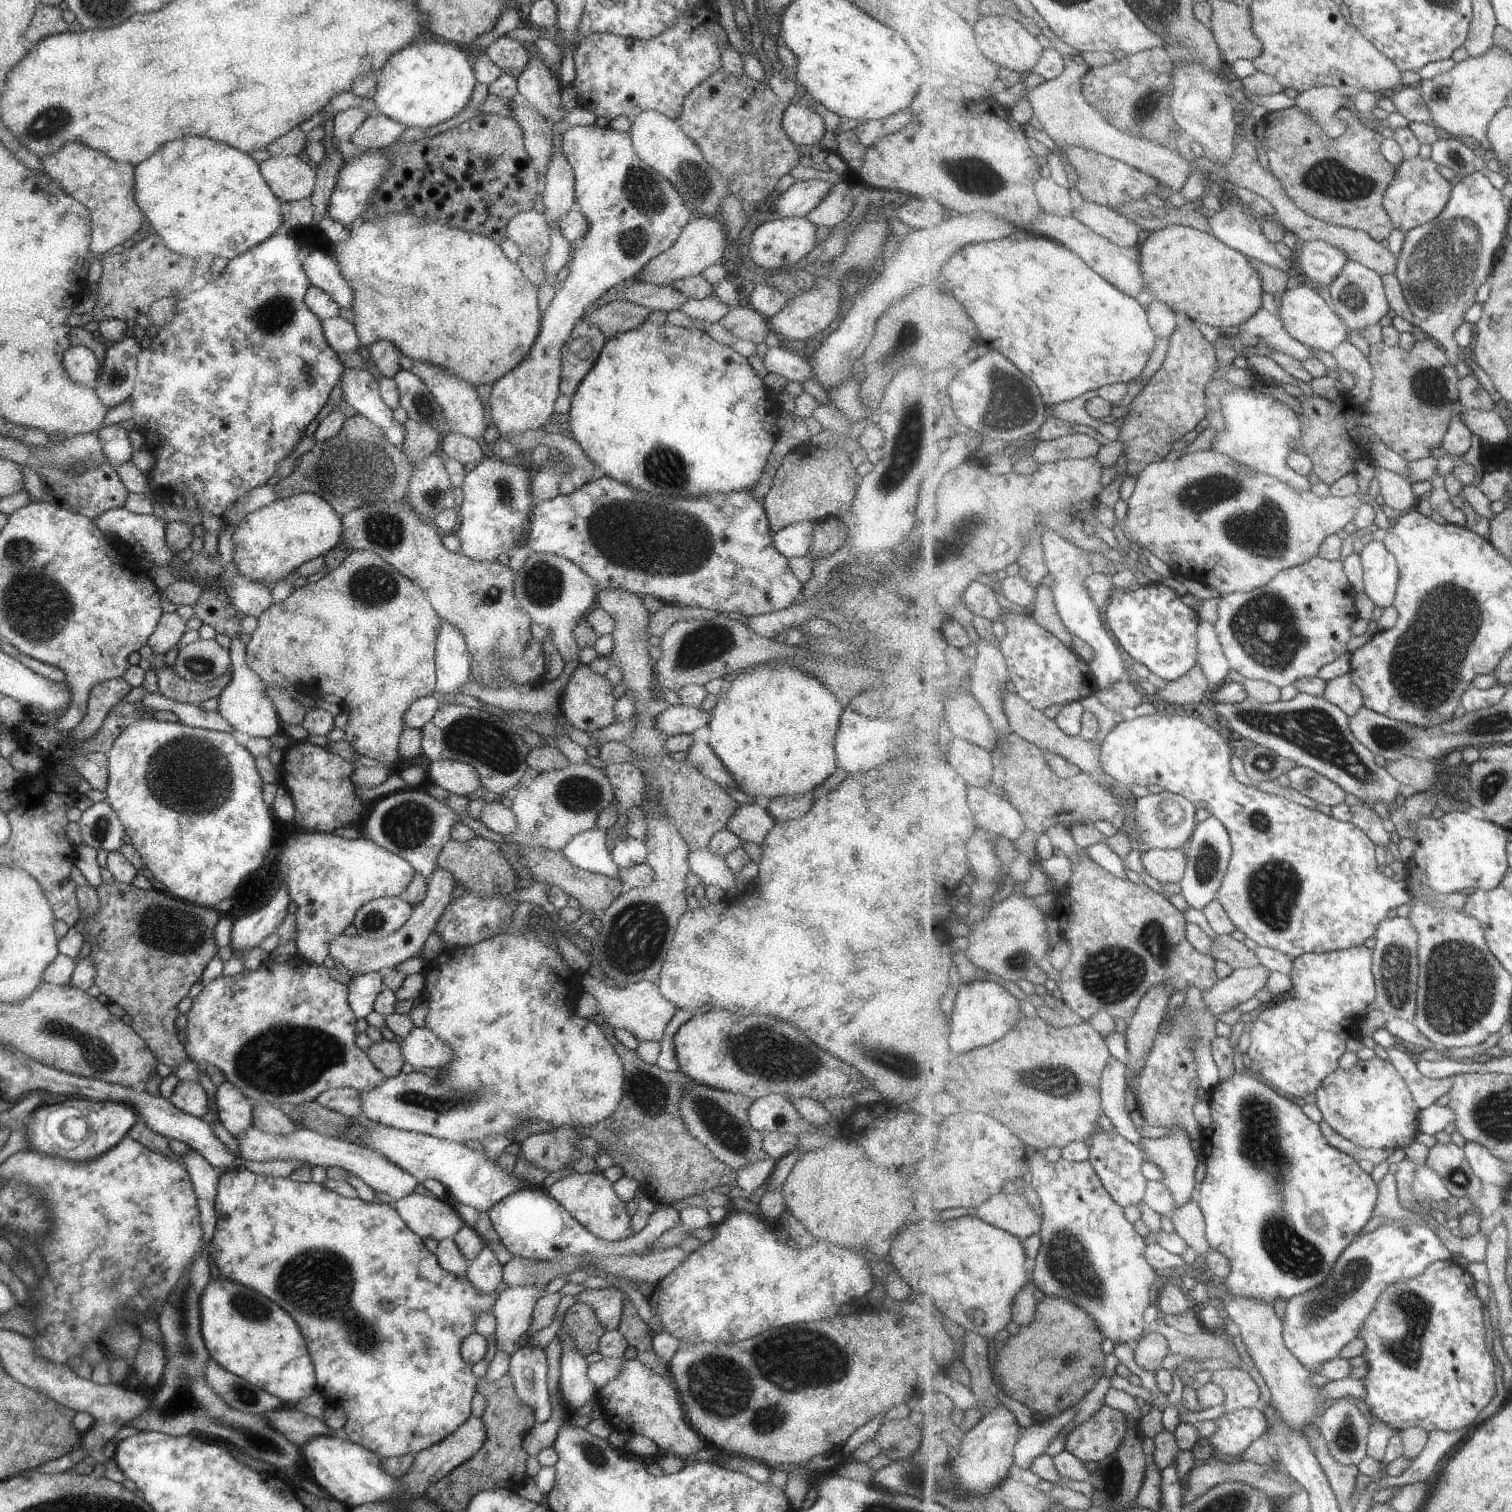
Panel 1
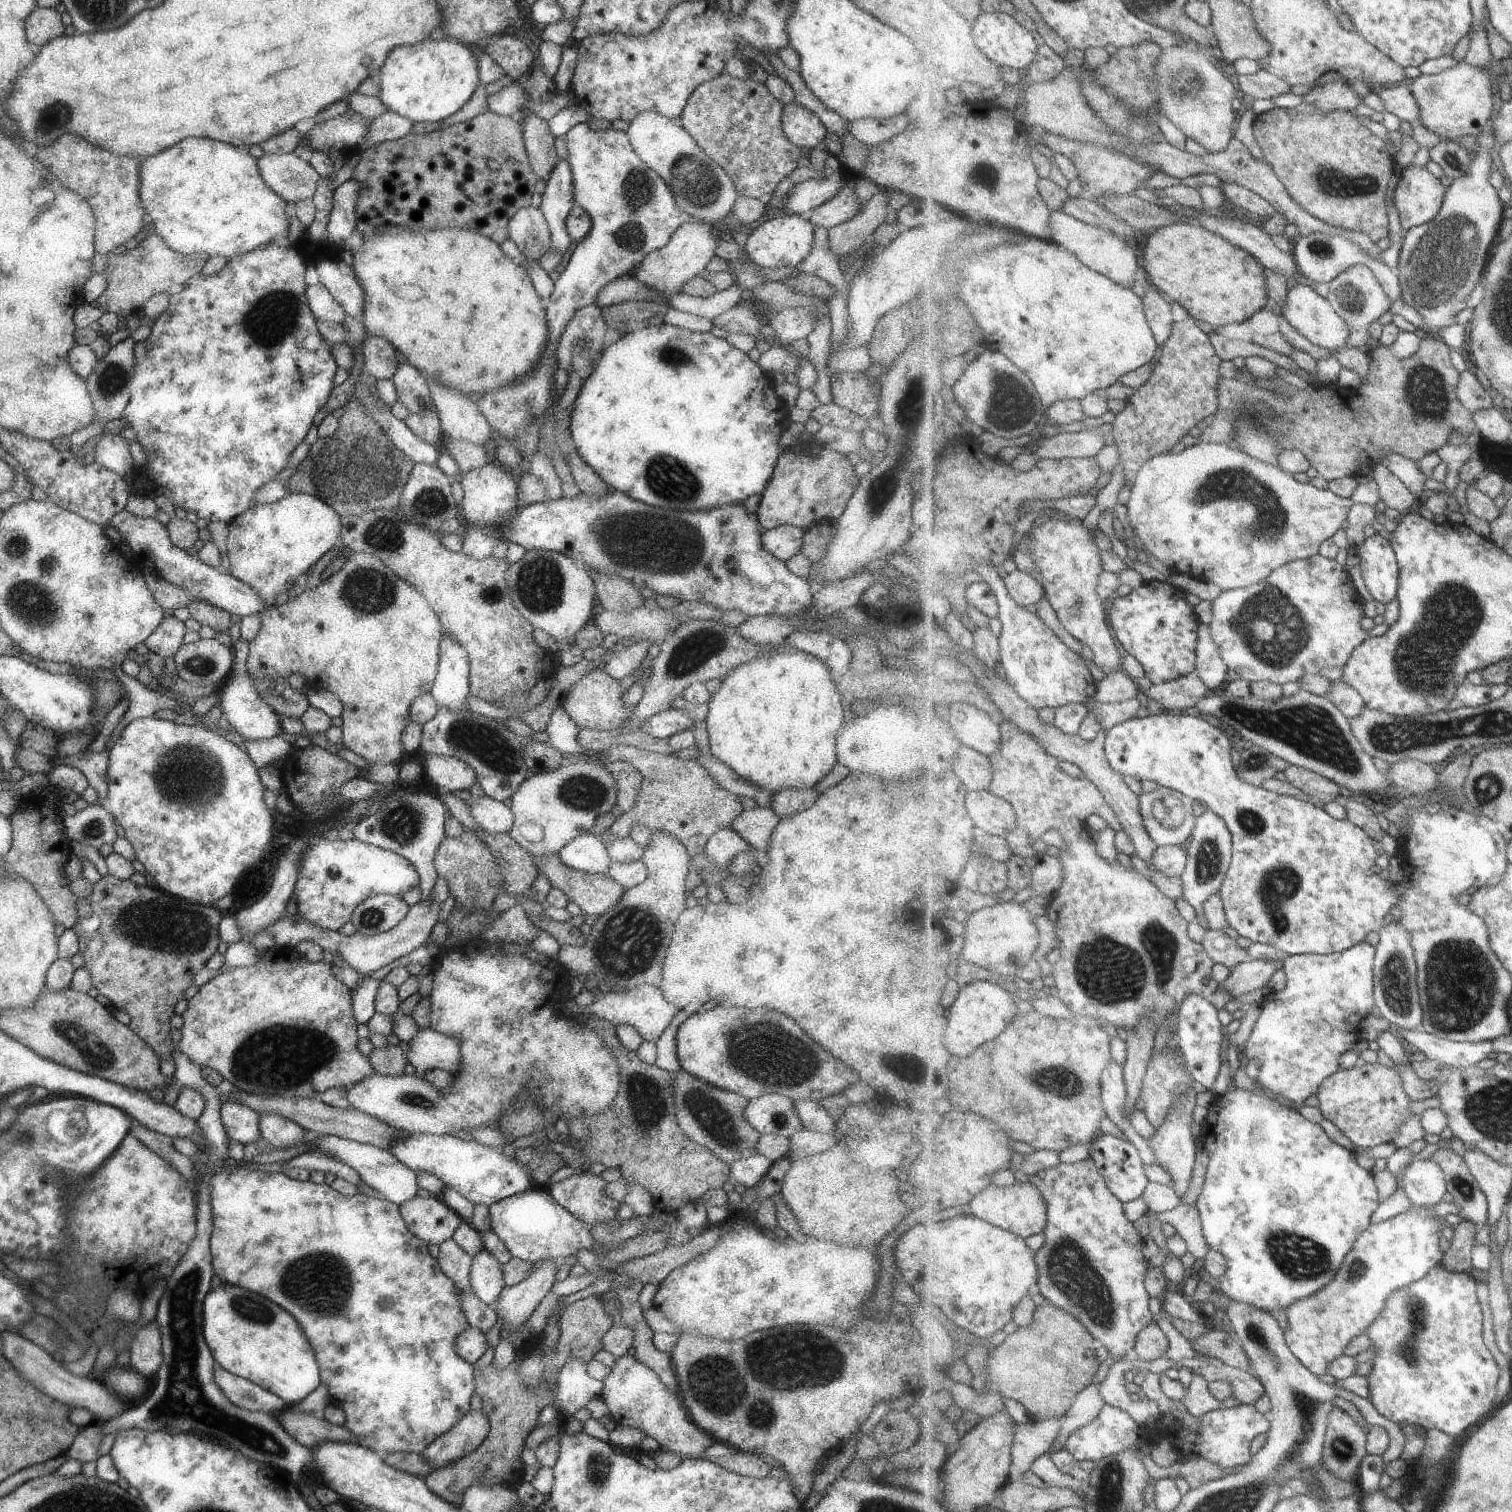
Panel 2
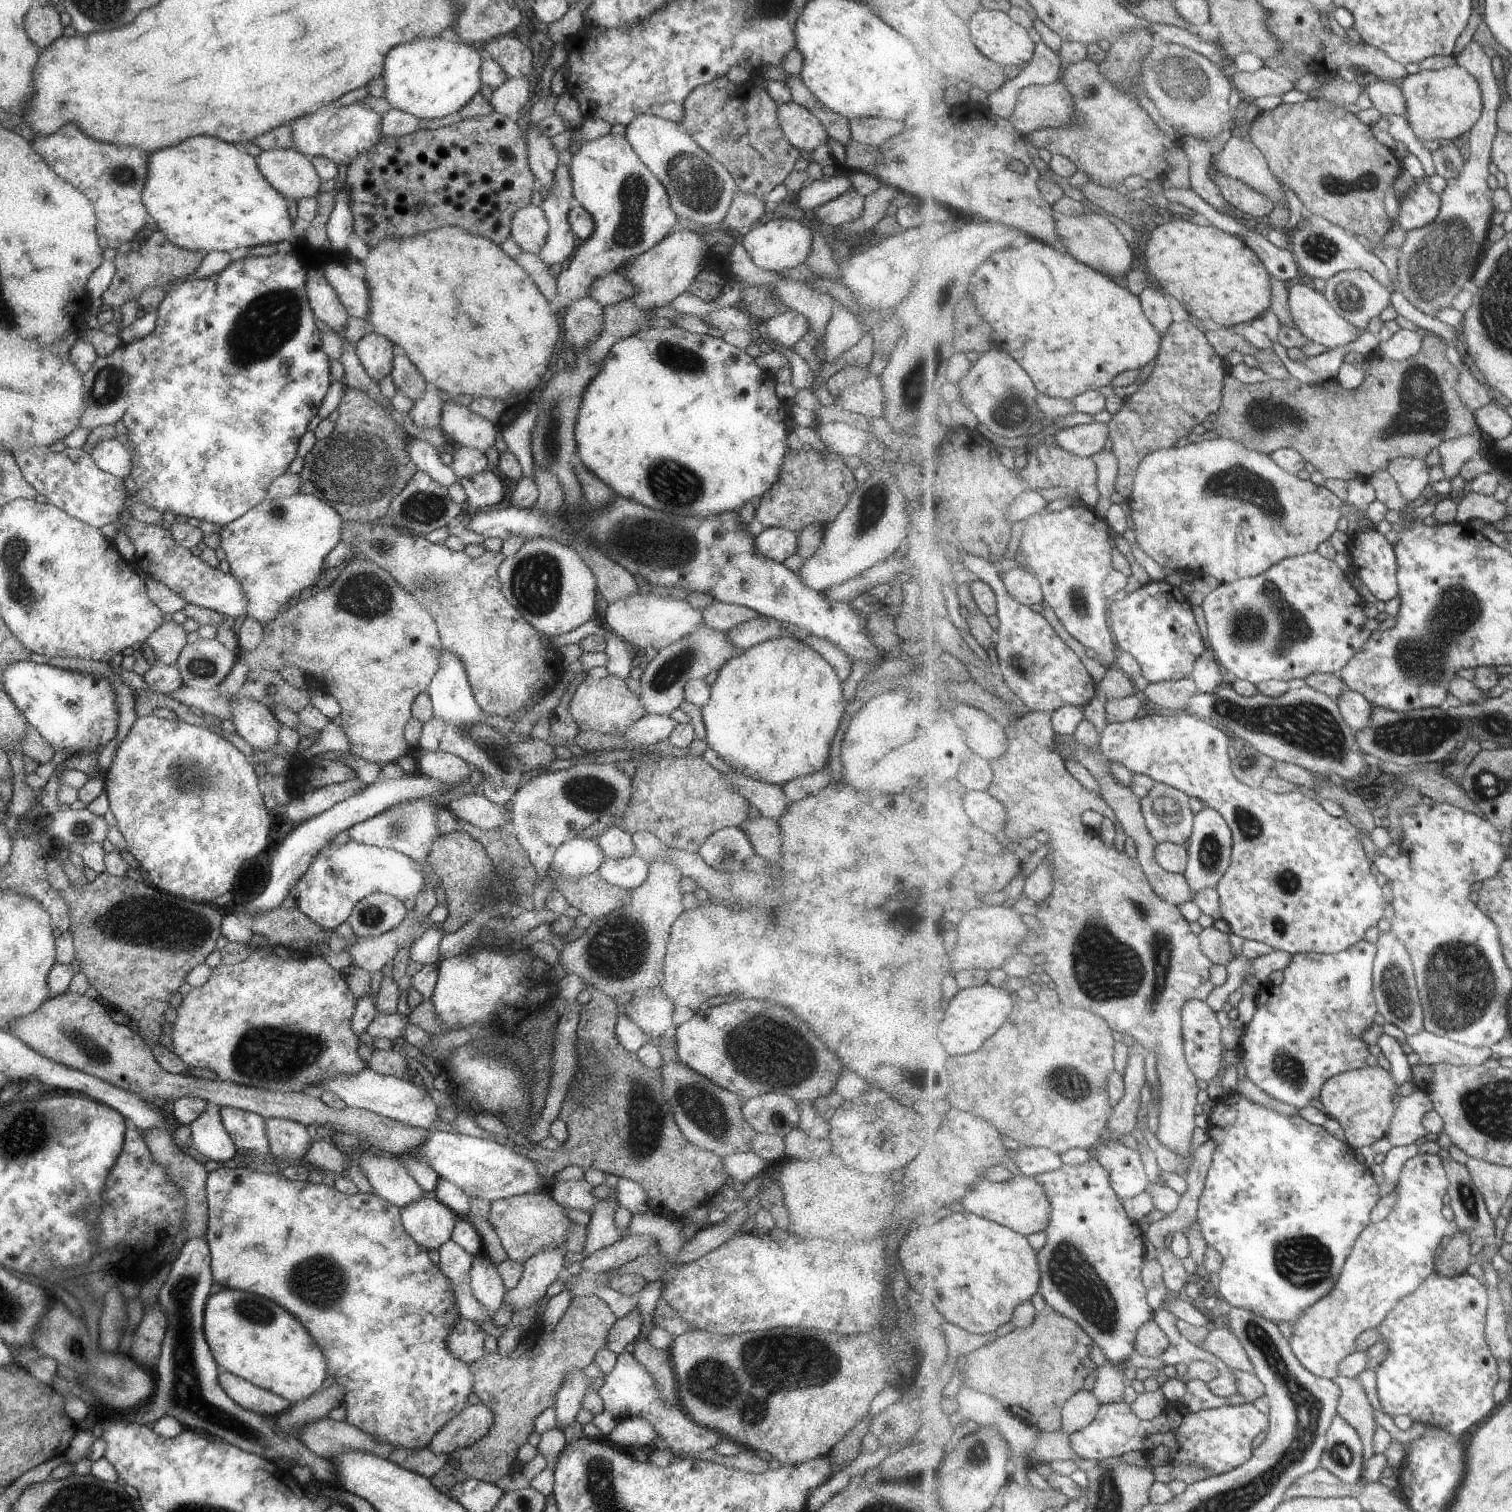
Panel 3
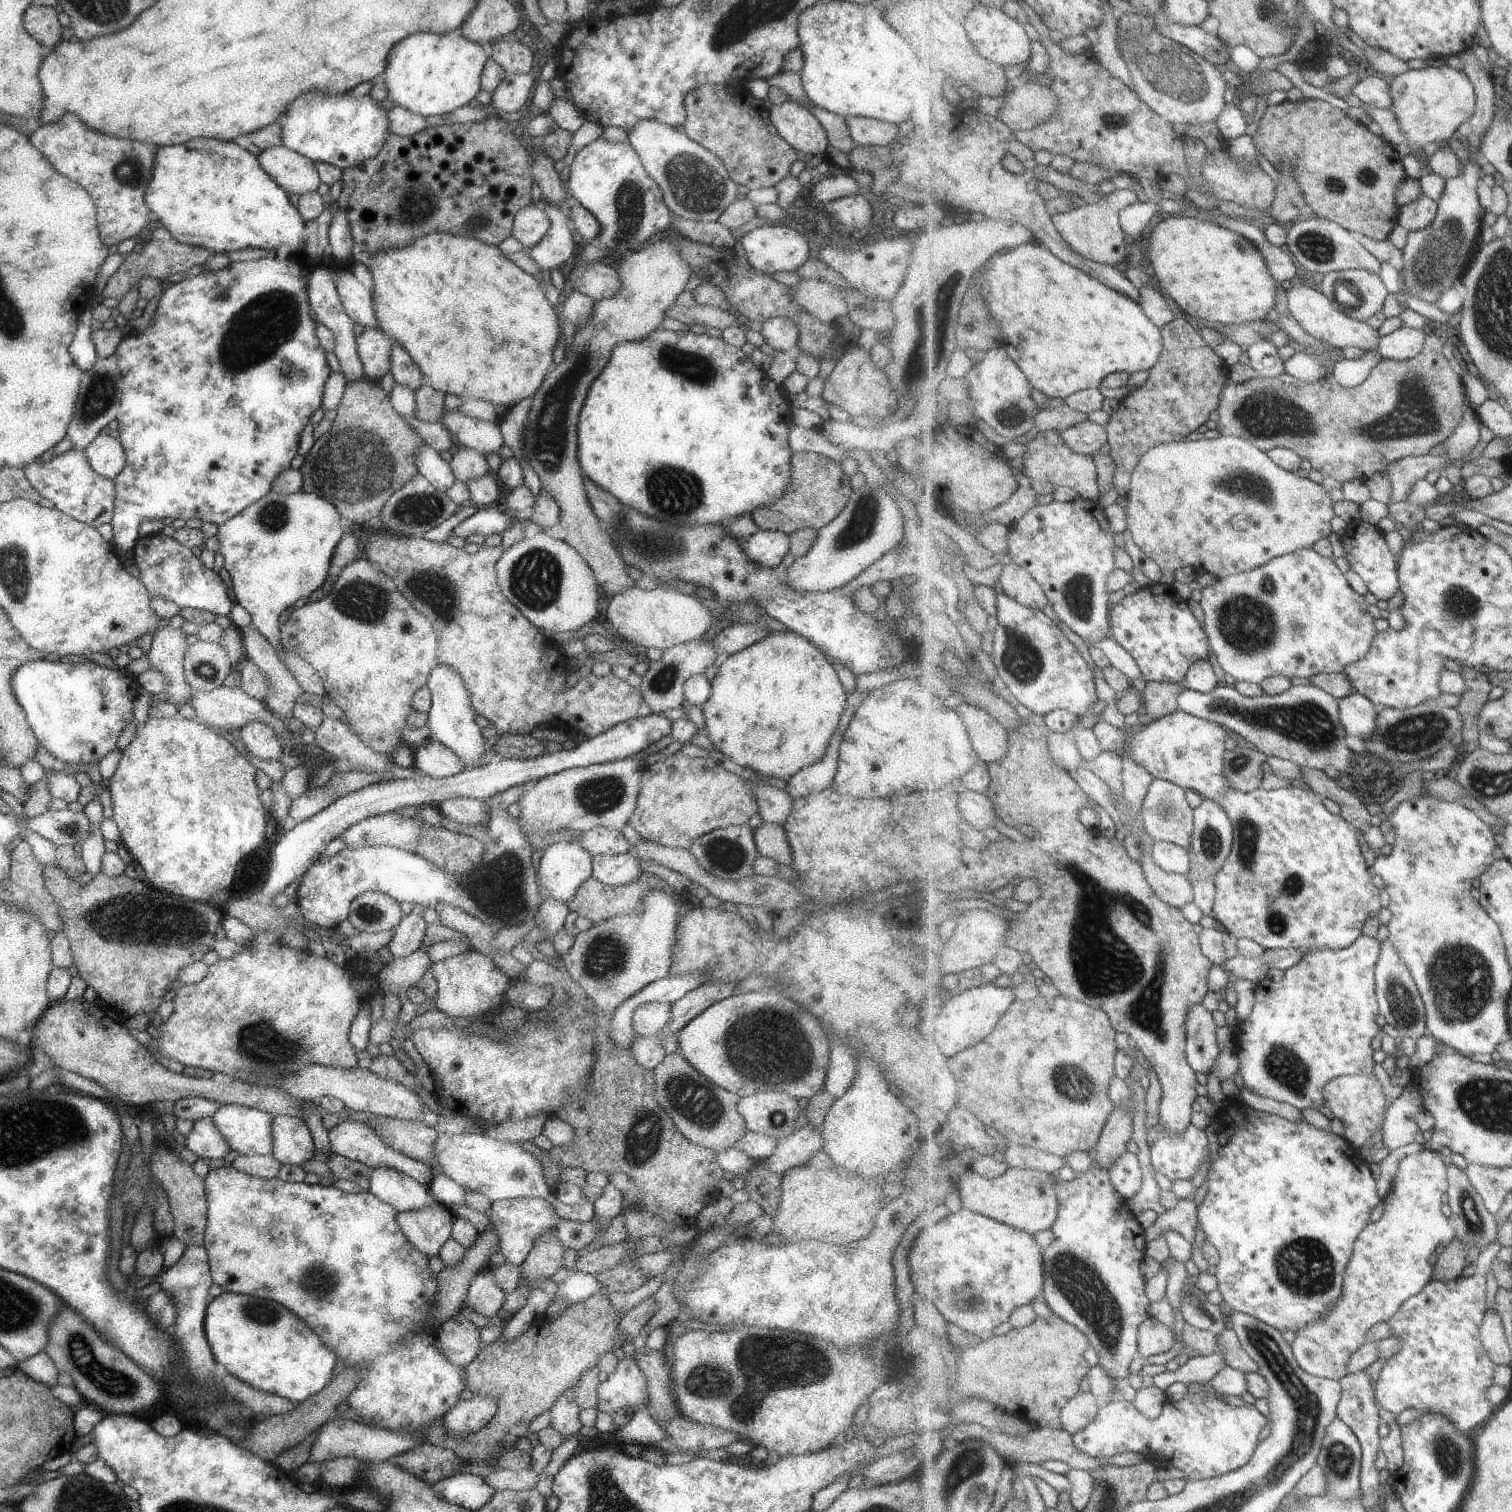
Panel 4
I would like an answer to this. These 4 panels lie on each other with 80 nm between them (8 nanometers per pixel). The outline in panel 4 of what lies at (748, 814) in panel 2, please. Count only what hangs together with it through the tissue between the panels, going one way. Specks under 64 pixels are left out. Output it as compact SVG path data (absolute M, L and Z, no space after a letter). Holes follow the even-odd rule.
M761 823L752 830L759 855L773 859L782 871L787 871L791 862L791 849L782 825Z

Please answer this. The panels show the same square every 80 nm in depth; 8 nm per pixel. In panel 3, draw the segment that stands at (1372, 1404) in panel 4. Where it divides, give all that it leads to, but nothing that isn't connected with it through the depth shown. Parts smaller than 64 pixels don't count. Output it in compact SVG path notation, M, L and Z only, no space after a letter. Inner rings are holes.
M1335 1377L1334 1380L1342 1390L1338 1402L1338 1413L1344 1416L1362 1436L1365 1444L1365 1463L1376 1454L1374 1449L1375 1429L1378 1427L1374 1417L1375 1410L1363 1390L1363 1386L1355 1378Z

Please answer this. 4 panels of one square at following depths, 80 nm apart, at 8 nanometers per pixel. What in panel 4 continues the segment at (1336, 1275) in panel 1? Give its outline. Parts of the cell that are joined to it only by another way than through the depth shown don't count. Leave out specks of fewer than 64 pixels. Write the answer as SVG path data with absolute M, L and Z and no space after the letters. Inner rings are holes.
M1425 1149L1417 1154L1406 1156L1399 1165L1393 1188L1386 1196L1385 1210L1382 1217L1363 1230L1354 1244L1354 1254L1346 1268L1342 1296L1333 1303L1334 1307L1316 1323L1295 1332L1292 1349L1301 1368L1316 1377L1340 1380L1349 1374L1347 1363L1365 1344L1370 1328L1381 1323L1388 1323L1402 1304L1412 1296L1418 1295L1433 1279L1434 1267L1431 1256L1438 1254L1447 1245L1455 1243L1458 1232L1450 1217L1441 1212L1450 1187L1448 1166L1437 1151Z

